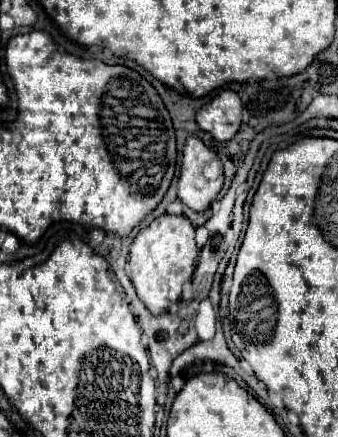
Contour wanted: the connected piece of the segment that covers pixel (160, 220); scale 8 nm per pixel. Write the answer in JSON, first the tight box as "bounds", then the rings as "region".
{"bounds":[130,213,198,315],"region":[[[164,213],[138,231],[136,239],[130,245],[130,279],[138,297],[154,315],[164,313],[178,303],[182,285],[192,279],[196,257],[198,247],[194,241],[194,225],[184,215]]]}

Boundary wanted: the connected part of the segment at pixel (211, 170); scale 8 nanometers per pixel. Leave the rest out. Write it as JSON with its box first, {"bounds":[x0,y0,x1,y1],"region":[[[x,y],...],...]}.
{"bounds":[178,135,222,211],"region":[[[188,135],[182,151],[178,199],[194,211],[204,211],[222,189],[222,165],[218,155],[196,135]]]}

